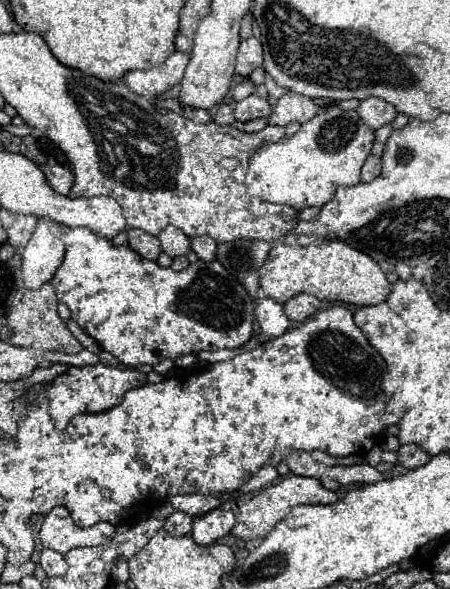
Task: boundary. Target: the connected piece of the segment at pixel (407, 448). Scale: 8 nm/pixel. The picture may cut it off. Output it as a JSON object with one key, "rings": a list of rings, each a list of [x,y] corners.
{"rings":[[[404,443],[398,449],[398,463],[406,469],[416,469],[416,467],[428,463],[428,459],[430,459],[430,455],[422,447],[416,447],[416,443]]]}

